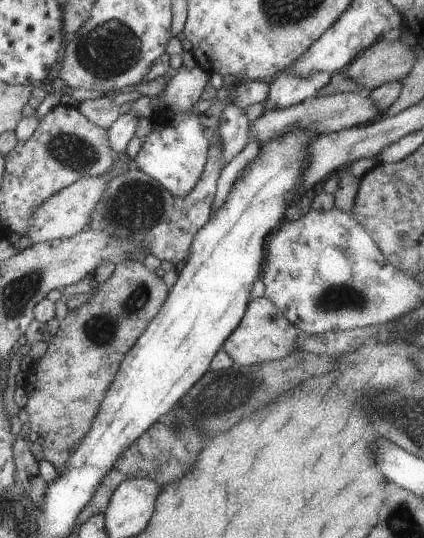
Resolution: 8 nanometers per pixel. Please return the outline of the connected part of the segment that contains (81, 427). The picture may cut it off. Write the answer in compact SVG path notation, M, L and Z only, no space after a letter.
M127 259L116 263L116 269L106 282L95 284L93 296L88 302L79 308L67 310L66 316L60 320L60 330L48 340L48 350L37 360L38 370L34 370L26 378L23 386L28 394L28 404L25 408L30 414L30 426L34 435L40 433L45 460L54 465L58 474L61 475L65 471L70 452L77 447L78 442L89 430L96 408L100 406L100 400L104 398L104 392L112 382L114 374L118 372L124 354L136 343L146 326L160 311L168 294L169 288L163 278L148 270L142 260Z

